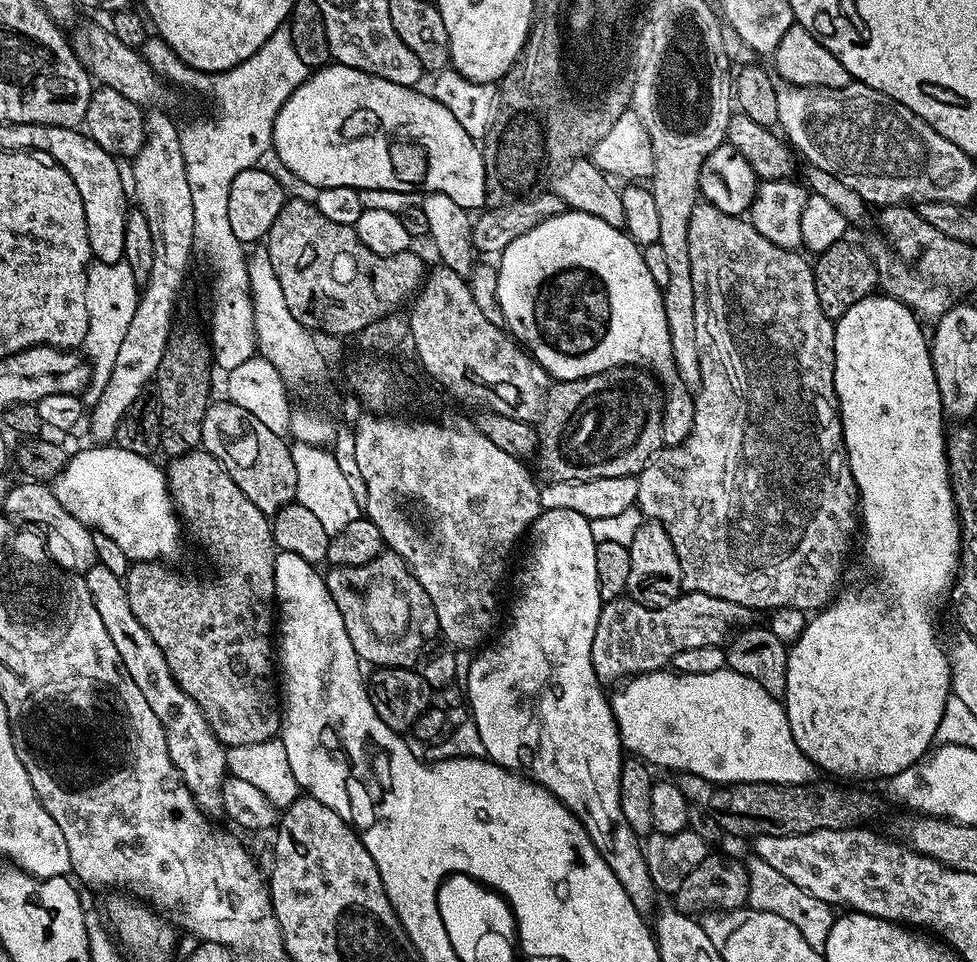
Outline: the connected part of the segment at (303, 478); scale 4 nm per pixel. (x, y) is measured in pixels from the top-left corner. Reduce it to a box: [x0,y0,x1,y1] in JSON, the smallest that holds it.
[290,442,362,537]

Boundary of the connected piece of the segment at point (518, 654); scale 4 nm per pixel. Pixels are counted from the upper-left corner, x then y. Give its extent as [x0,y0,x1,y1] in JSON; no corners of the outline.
[468,508,658,918]

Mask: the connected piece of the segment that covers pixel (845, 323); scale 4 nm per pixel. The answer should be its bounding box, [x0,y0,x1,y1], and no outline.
[782,294,960,778]

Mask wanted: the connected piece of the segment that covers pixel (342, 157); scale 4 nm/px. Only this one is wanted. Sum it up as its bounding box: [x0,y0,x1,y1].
[272,62,488,210]

